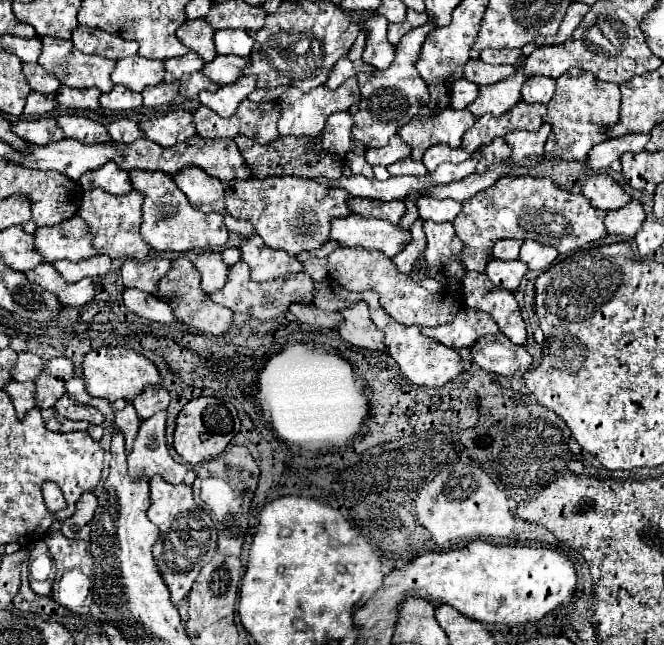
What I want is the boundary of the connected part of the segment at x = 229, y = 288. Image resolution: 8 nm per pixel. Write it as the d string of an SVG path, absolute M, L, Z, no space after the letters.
M236 262L234 266L230 266L230 278L226 282L226 286L218 292L212 292L210 298L226 308L230 308L236 314L250 314L262 322L268 322L272 318L278 318L282 314L288 312L290 304L298 302L298 304L312 304L312 294L314 292L314 282L304 274L290 274L286 278L274 278L274 280L264 280L264 282L256 282L250 276L250 268L244 262Z

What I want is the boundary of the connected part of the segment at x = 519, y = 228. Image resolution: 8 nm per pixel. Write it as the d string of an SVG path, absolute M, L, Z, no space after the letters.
M508 176L478 192L474 198L462 202L462 212L454 218L452 224L458 238L464 242L460 262L468 270L484 272L488 262L486 252L500 238L536 240L540 244L550 244L560 254L564 254L606 236L604 216L606 212L592 208L582 194L562 190L552 180L534 176Z

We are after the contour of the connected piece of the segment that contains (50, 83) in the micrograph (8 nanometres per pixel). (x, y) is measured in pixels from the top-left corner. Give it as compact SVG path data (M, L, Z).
M22 64L22 72L24 72L24 76L34 92L54 94L60 86L60 82L54 76L46 74L38 64Z

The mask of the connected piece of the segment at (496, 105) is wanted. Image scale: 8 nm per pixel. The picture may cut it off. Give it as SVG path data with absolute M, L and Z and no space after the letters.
M522 68L516 70L510 78L492 84L492 86L480 86L478 98L468 106L468 110L474 114L474 118L480 118L484 114L502 116L506 110L510 110L520 100L520 88L524 84L526 76Z

